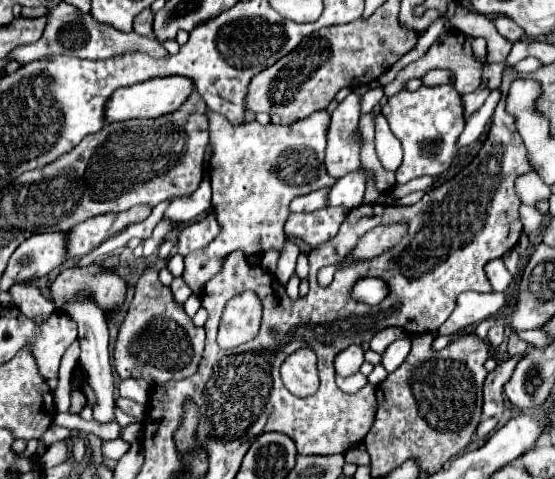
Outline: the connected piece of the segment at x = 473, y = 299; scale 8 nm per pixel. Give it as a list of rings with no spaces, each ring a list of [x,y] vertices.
[[[462,292],[458,296],[456,308],[450,314],[450,318],[438,328],[438,334],[456,334],[464,330],[466,326],[480,324],[482,320],[488,320],[496,316],[506,306],[506,296],[494,296],[490,294],[480,294],[480,292]]]

